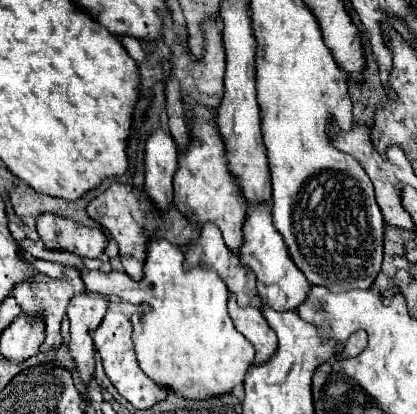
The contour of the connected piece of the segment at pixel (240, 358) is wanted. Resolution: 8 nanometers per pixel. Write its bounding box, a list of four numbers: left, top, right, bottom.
[82,238,254,398]

